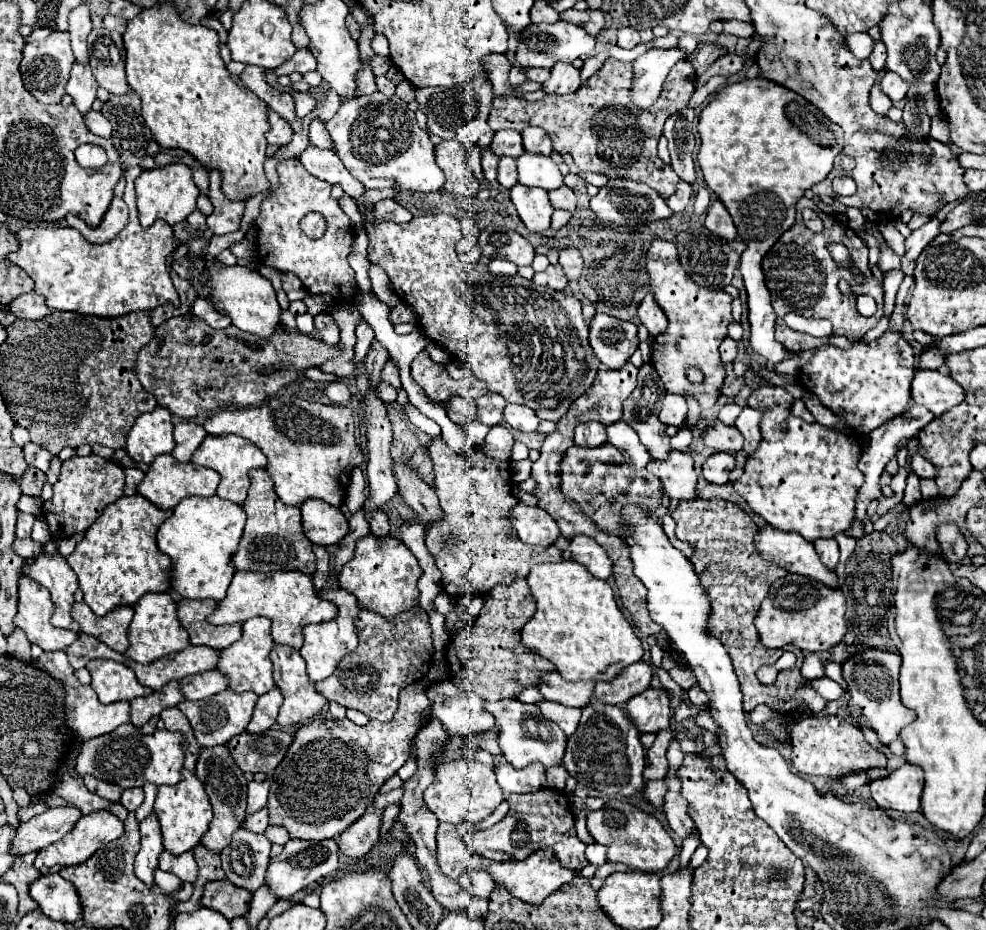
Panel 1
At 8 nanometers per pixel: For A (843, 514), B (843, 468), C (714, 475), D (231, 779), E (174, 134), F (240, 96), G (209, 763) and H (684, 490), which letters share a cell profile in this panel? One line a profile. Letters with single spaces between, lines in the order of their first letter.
A B
C
D G
E F
H

